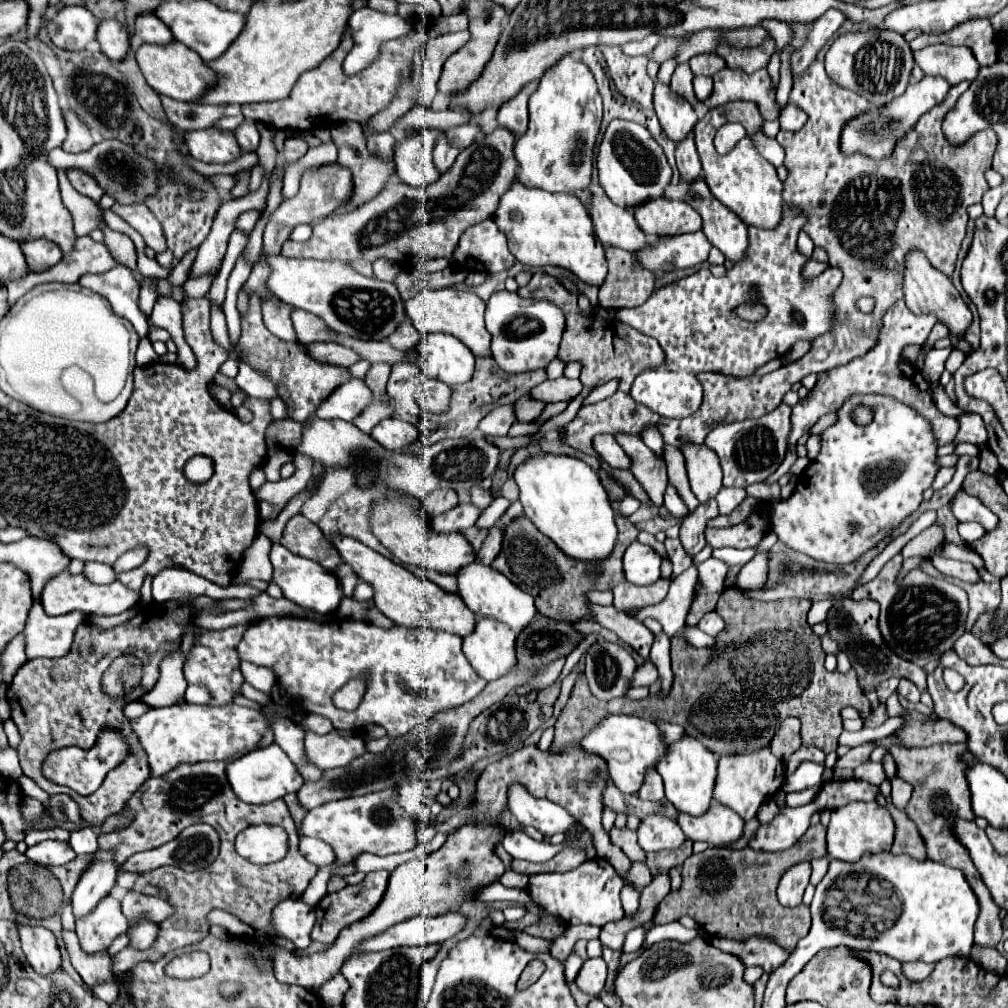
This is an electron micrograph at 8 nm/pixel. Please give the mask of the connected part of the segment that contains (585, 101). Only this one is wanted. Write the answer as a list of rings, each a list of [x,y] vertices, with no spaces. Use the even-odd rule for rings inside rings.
[[[572,54],[562,56],[544,72],[538,90],[530,96],[530,126],[514,144],[514,156],[520,164],[518,180],[548,192],[572,194],[586,188],[590,184],[602,116],[602,98],[590,68]]]

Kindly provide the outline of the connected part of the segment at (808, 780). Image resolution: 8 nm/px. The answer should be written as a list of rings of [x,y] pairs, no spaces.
[[[800,762],[796,772],[786,776],[782,790],[784,792],[800,792],[804,788],[816,786],[822,782],[822,772],[824,772],[824,766],[820,766],[816,762]]]

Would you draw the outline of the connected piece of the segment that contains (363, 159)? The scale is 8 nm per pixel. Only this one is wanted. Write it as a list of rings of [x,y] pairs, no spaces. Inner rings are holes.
[[[340,122],[340,124],[330,128],[330,134],[332,134],[332,140],[338,146],[338,162],[348,166],[352,170],[352,178],[354,178],[354,194],[352,194],[352,200],[348,202],[346,208],[354,208],[354,206],[360,206],[360,204],[372,200],[384,188],[388,176],[394,174],[394,160],[392,158],[382,160],[382,158],[372,156],[368,152],[366,138],[364,138],[364,132],[362,132],[358,122]]]

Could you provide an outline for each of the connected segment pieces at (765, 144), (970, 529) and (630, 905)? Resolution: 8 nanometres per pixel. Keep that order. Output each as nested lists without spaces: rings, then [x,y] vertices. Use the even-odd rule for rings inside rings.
[[[762,132],[756,133],[752,136],[752,140],[756,149],[772,166],[782,166],[782,162],[784,162],[784,148],[776,142],[776,140],[772,140],[772,138],[766,138]]]
[[[966,522],[966,524],[958,524],[958,532],[960,532],[960,538],[964,544],[972,544],[974,540],[978,540],[980,536],[986,534],[986,530],[976,524],[976,522]]]
[[[624,884],[624,888],[620,890],[620,898],[622,898],[622,906],[624,906],[624,912],[626,914],[634,914],[638,910],[638,898],[640,898],[640,892],[628,884]]]

